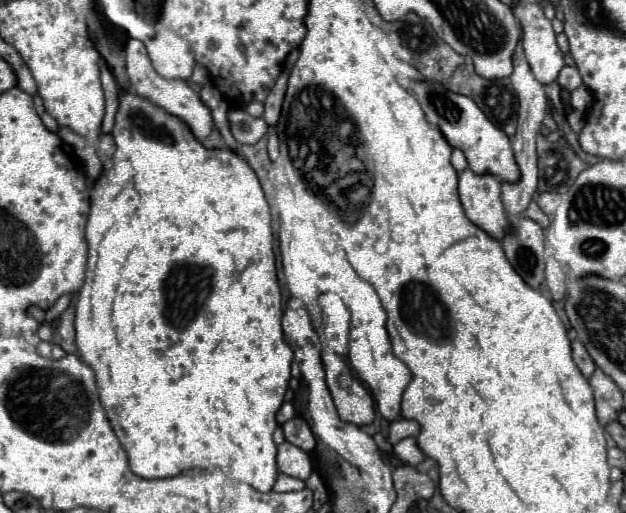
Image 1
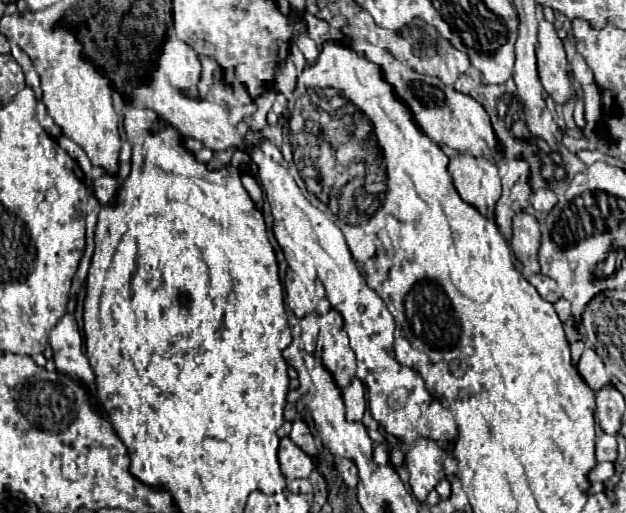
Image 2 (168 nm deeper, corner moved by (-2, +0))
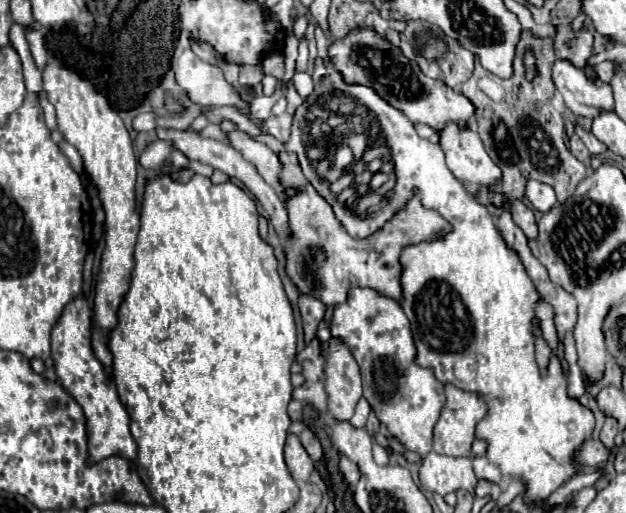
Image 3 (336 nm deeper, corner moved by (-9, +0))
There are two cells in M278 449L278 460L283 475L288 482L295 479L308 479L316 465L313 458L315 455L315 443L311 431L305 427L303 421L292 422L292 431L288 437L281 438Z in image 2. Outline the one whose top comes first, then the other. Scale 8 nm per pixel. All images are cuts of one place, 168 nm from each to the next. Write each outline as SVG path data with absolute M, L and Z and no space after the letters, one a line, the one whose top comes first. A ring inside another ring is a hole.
M294 421L292 422L292 431L288 438L291 438L291 441L307 453L307 455L315 455L317 453L317 449L315 449L315 443L318 441L313 441L313 435L311 435L311 431L305 427L305 423L303 421Z
M284 437L280 440L278 449L278 460L283 475L288 482L295 479L308 479L314 471L316 465L313 458L309 457L307 453L301 451L291 438Z

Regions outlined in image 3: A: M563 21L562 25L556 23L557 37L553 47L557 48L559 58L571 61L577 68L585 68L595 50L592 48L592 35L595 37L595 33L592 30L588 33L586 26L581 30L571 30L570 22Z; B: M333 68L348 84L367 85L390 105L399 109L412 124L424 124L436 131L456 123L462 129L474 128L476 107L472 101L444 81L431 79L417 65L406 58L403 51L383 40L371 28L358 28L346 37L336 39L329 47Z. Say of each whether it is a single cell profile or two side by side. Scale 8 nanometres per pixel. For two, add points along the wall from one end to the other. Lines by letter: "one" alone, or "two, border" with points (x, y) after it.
A: one
B: one

